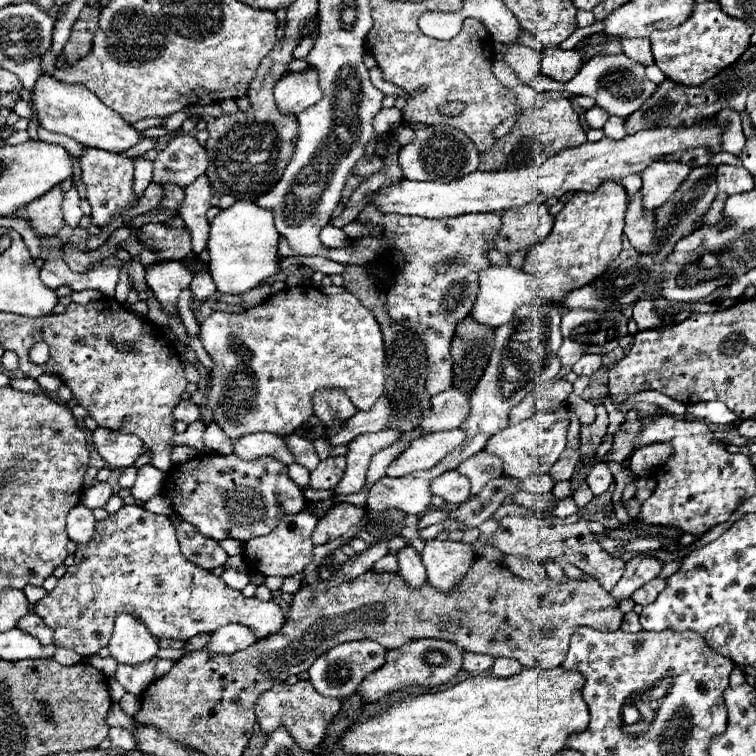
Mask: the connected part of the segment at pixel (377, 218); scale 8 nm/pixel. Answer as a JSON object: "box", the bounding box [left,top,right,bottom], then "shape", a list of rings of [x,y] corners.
{"box":[358,206,500,396],"shape":[[[366,206],[358,220],[372,222],[376,226],[382,226],[384,232],[376,232],[374,236],[392,238],[396,250],[404,254],[406,264],[402,270],[390,272],[390,286],[386,288],[386,310],[392,316],[394,322],[406,324],[412,330],[418,332],[422,342],[426,344],[428,352],[428,378],[426,378],[426,390],[430,396],[440,394],[452,386],[452,356],[450,356],[450,340],[454,336],[456,324],[468,316],[474,308],[476,292],[478,292],[478,274],[482,268],[488,266],[488,250],[494,248],[494,240],[500,230],[500,216],[498,214],[464,214],[456,218],[420,218],[420,216],[396,216],[396,214],[382,214],[374,206]]]}

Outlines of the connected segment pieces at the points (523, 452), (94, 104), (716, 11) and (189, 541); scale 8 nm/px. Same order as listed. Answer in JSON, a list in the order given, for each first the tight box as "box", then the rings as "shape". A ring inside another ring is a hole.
[{"box":[486,410,568,478],"shape":[[[568,410],[564,412],[536,412],[534,416],[530,416],[528,420],[520,420],[518,424],[510,424],[506,426],[502,432],[490,436],[490,440],[486,442],[486,452],[498,456],[504,462],[504,474],[512,474],[516,478],[528,478],[532,474],[540,474],[540,472],[548,472],[552,468],[552,464],[560,458],[562,446],[564,446],[564,436],[568,430]]]},{"box":[30,74,140,152],"shape":[[[40,74],[30,94],[40,126],[50,132],[66,134],[84,146],[94,146],[108,152],[122,152],[126,148],[132,148],[140,140],[140,132],[124,122],[118,112],[102,104],[94,92],[84,88],[84,84],[66,84],[56,80],[54,76]]]},{"box":[650,2,752,86],"shape":[[[704,2],[694,4],[692,14],[684,24],[672,30],[652,32],[650,42],[654,62],[666,74],[666,78],[686,86],[698,86],[722,68],[726,68],[726,64],[736,62],[742,52],[750,46],[750,36],[752,28],[744,24],[744,20],[736,20],[722,12],[718,2]]]},{"box":[176,522,228,570],"shape":[[[180,522],[180,526],[176,528],[176,536],[180,542],[182,554],[192,564],[204,570],[214,570],[218,566],[224,566],[228,554],[222,550],[220,542],[202,536],[200,532],[196,532],[196,528],[192,528],[192,524]]]}]

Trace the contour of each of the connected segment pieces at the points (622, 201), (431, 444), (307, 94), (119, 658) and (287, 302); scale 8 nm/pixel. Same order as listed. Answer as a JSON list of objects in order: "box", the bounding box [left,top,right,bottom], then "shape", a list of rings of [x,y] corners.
[{"box":[524,180,628,302],"shape":[[[606,180],[596,192],[574,192],[554,218],[552,232],[528,250],[524,270],[540,278],[540,302],[562,300],[572,288],[592,282],[622,250],[622,228],[628,194],[620,182]]]},{"box":[386,428,466,476],"shape":[[[452,428],[448,432],[424,434],[414,440],[386,470],[388,476],[406,476],[416,470],[434,468],[448,452],[456,450],[466,440],[462,428]]]},{"box":[274,66,322,114],"shape":[[[308,66],[300,72],[286,72],[274,86],[274,98],[280,112],[300,114],[318,100],[322,100],[322,90],[318,84],[318,70]]]},{"box":[108,614,158,666],"shape":[[[118,614],[108,650],[118,664],[136,666],[156,656],[158,640],[148,630],[144,630],[144,624],[140,624],[140,620],[134,616]]]},{"box":[200,286,386,438],"shape":[[[312,286],[286,288],[240,314],[212,312],[200,324],[200,340],[214,360],[206,406],[214,412],[214,422],[228,438],[238,438],[248,432],[292,434],[314,414],[310,398],[320,388],[344,388],[358,410],[368,410],[384,390],[386,354],[380,326],[374,314],[350,292],[326,296]]]}]

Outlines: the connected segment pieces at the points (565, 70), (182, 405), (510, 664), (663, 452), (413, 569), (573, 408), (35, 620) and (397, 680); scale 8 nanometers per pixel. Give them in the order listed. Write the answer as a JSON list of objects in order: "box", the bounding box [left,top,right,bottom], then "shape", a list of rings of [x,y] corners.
[{"box":[540,46,582,82],"shape":[[[546,46],[540,52],[542,72],[554,80],[568,82],[582,66],[582,56],[576,50],[562,50],[558,46]]]},{"box":[174,400,200,424],"shape":[[[182,400],[182,402],[178,402],[176,408],[174,408],[174,418],[176,418],[178,422],[192,424],[192,422],[196,422],[196,420],[200,418],[200,408],[198,408],[194,402],[190,402],[190,400]]]},{"box":[492,658,522,678],"shape":[[[496,658],[494,660],[494,666],[492,666],[492,674],[494,676],[502,676],[502,678],[514,676],[520,670],[522,670],[522,666],[514,658]]]},{"box":[630,444,672,476],"shape":[[[650,444],[644,448],[636,448],[630,458],[630,470],[636,476],[648,476],[660,464],[664,464],[664,460],[668,458],[668,452],[672,452],[672,450],[664,444]]]},{"box":[396,546,426,588],"shape":[[[404,546],[396,552],[398,562],[400,562],[400,574],[404,576],[404,580],[408,580],[408,584],[414,584],[416,588],[426,582],[426,570],[422,564],[420,554],[412,548],[412,546]]]},{"box":[566,392,596,424],"shape":[[[572,392],[572,394],[568,396],[566,404],[568,404],[568,410],[578,416],[580,424],[592,424],[592,422],[594,422],[596,414],[594,414],[592,402],[588,402],[588,400],[584,400],[584,398],[580,398],[580,396],[576,396],[576,394]]]},{"box":[18,612,54,644],"shape":[[[34,612],[22,616],[22,620],[18,620],[18,628],[28,632],[28,634],[32,634],[32,636],[36,636],[42,644],[52,644],[54,632],[48,630],[46,624],[40,620],[40,616],[36,616]]]},{"box":[358,638,464,702],"shape":[[[420,638],[412,640],[400,648],[388,650],[386,652],[386,662],[380,666],[376,672],[370,672],[364,678],[364,684],[360,684],[358,692],[366,702],[374,702],[382,696],[386,696],[392,690],[404,690],[406,686],[420,684],[424,688],[432,686],[442,686],[446,684],[452,676],[456,676],[462,668],[462,654],[464,650],[456,642],[448,640],[438,640],[438,638]]]}]

